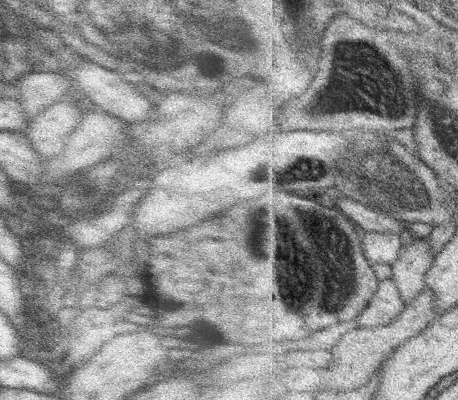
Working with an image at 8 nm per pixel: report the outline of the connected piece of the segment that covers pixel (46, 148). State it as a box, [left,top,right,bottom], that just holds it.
[25,98,83,160]

